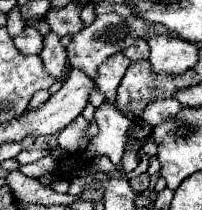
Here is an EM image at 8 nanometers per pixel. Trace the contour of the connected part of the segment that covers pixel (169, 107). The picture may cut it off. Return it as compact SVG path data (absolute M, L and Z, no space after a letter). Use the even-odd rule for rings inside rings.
M178 99L154 101L150 107L146 107L146 109L144 109L142 119L144 119L148 125L156 127L156 125L160 125L160 123L168 121L170 117L176 117L180 111L182 111L182 105L180 105L180 101L178 101Z

